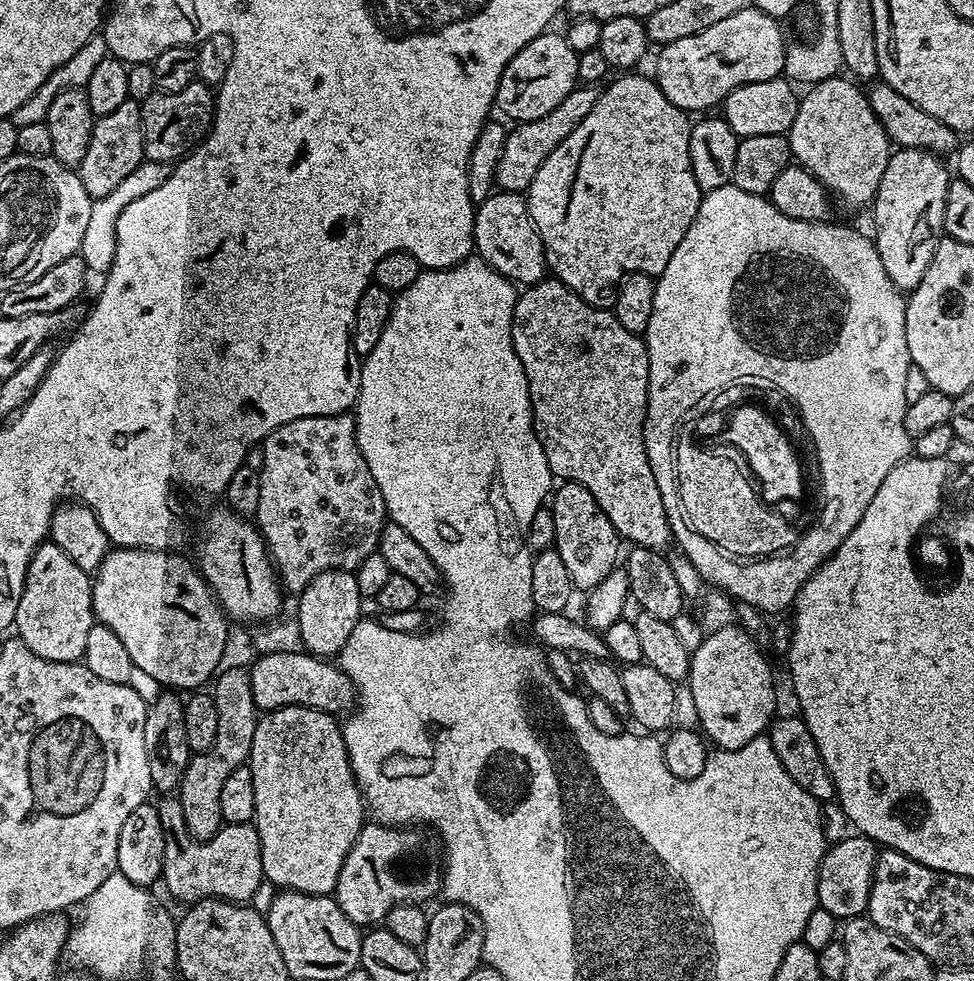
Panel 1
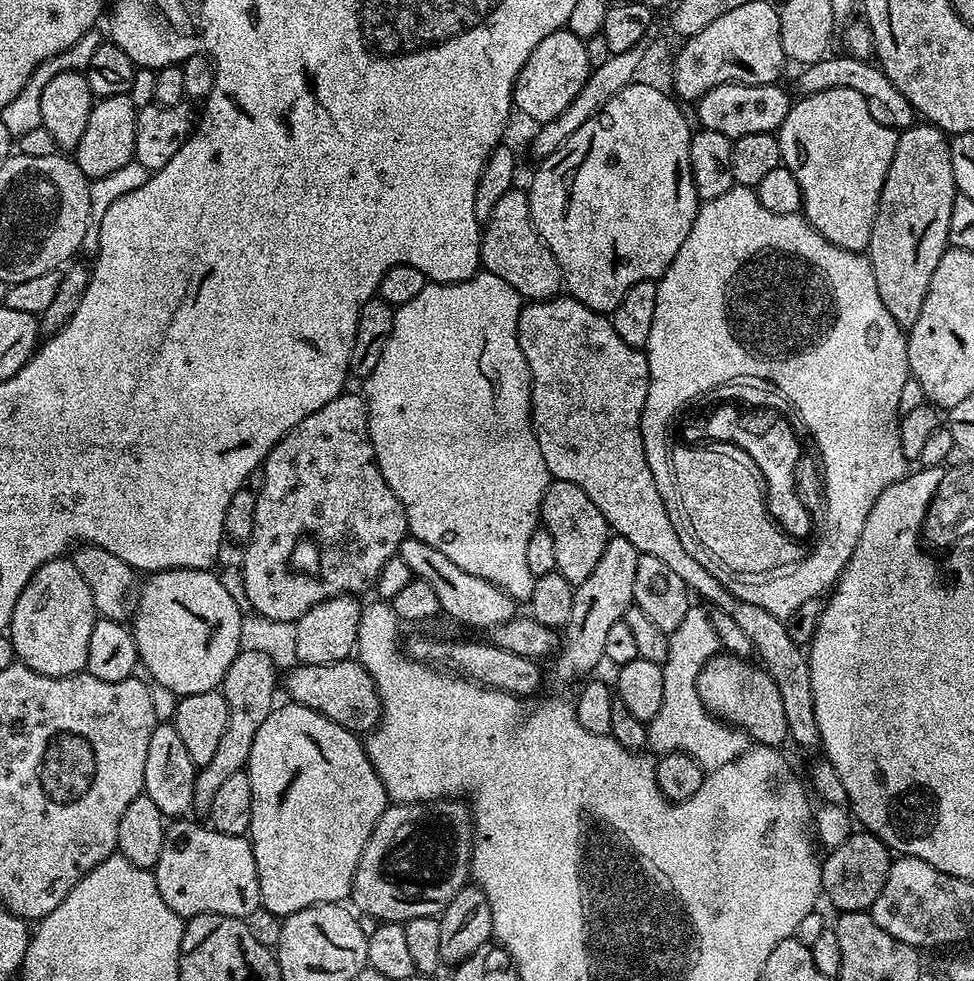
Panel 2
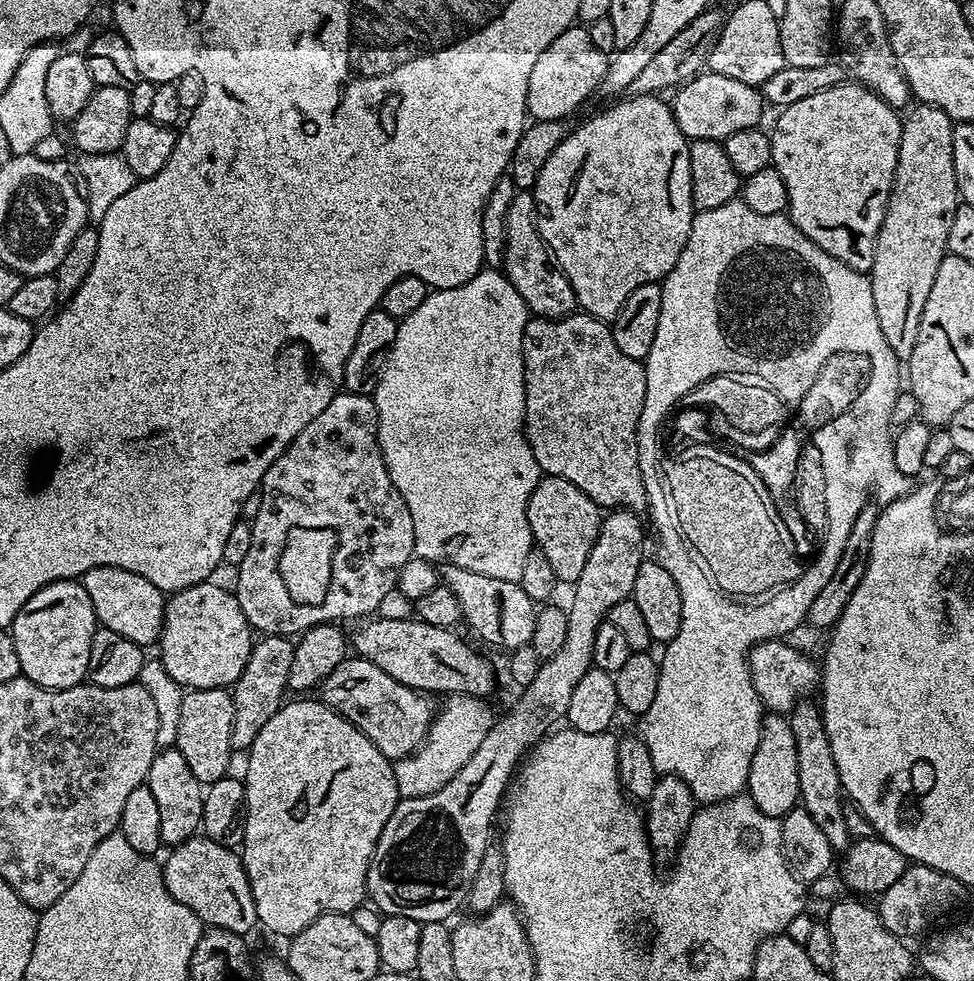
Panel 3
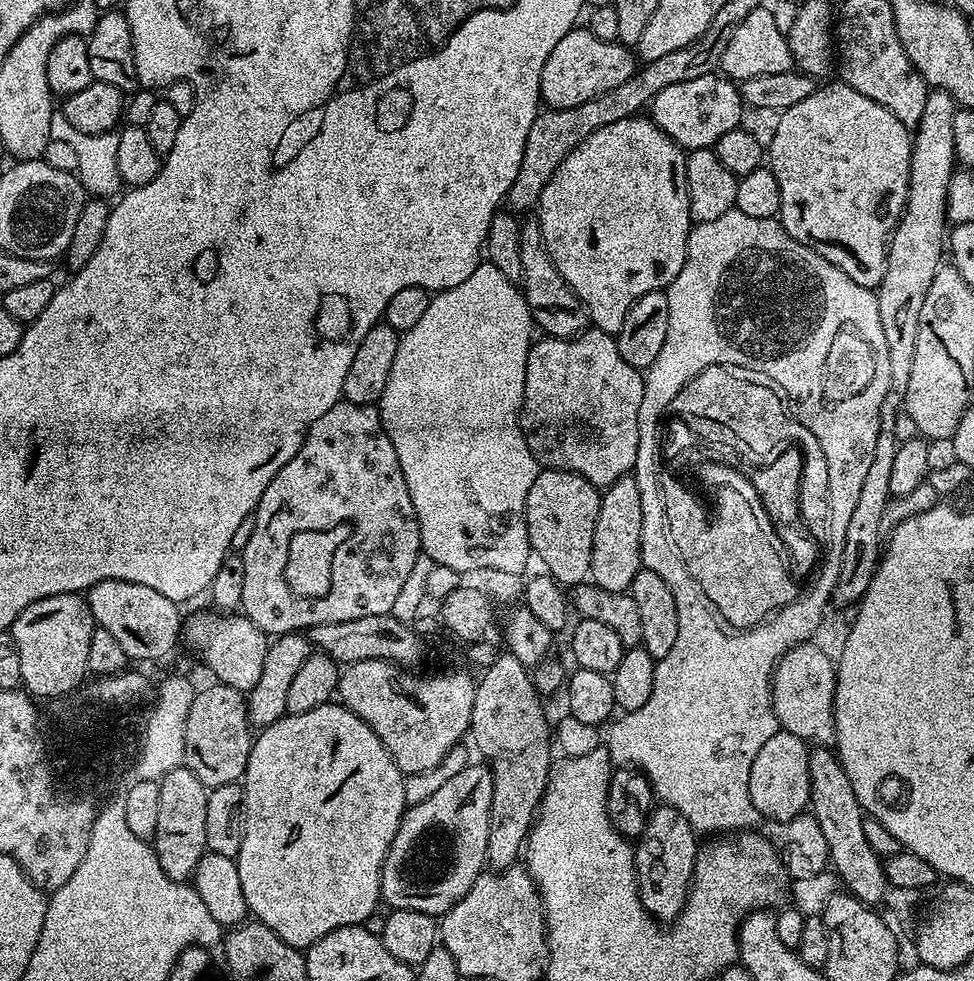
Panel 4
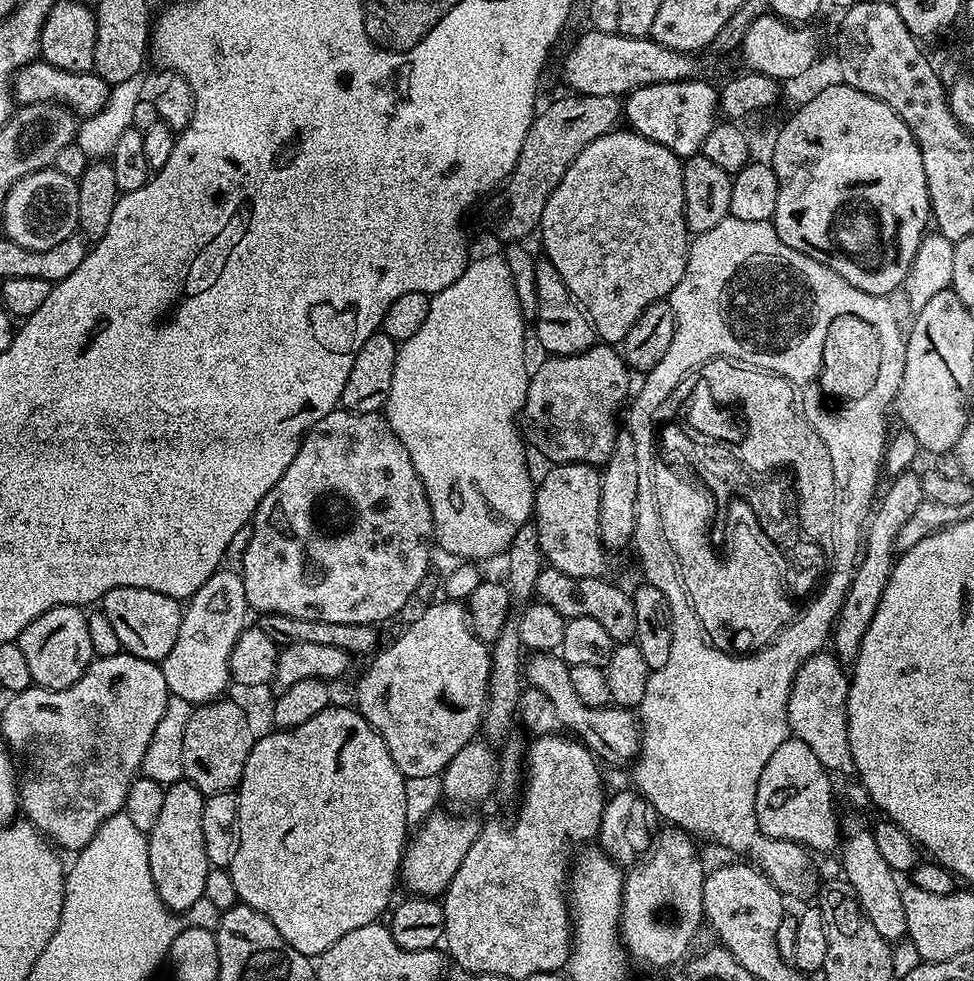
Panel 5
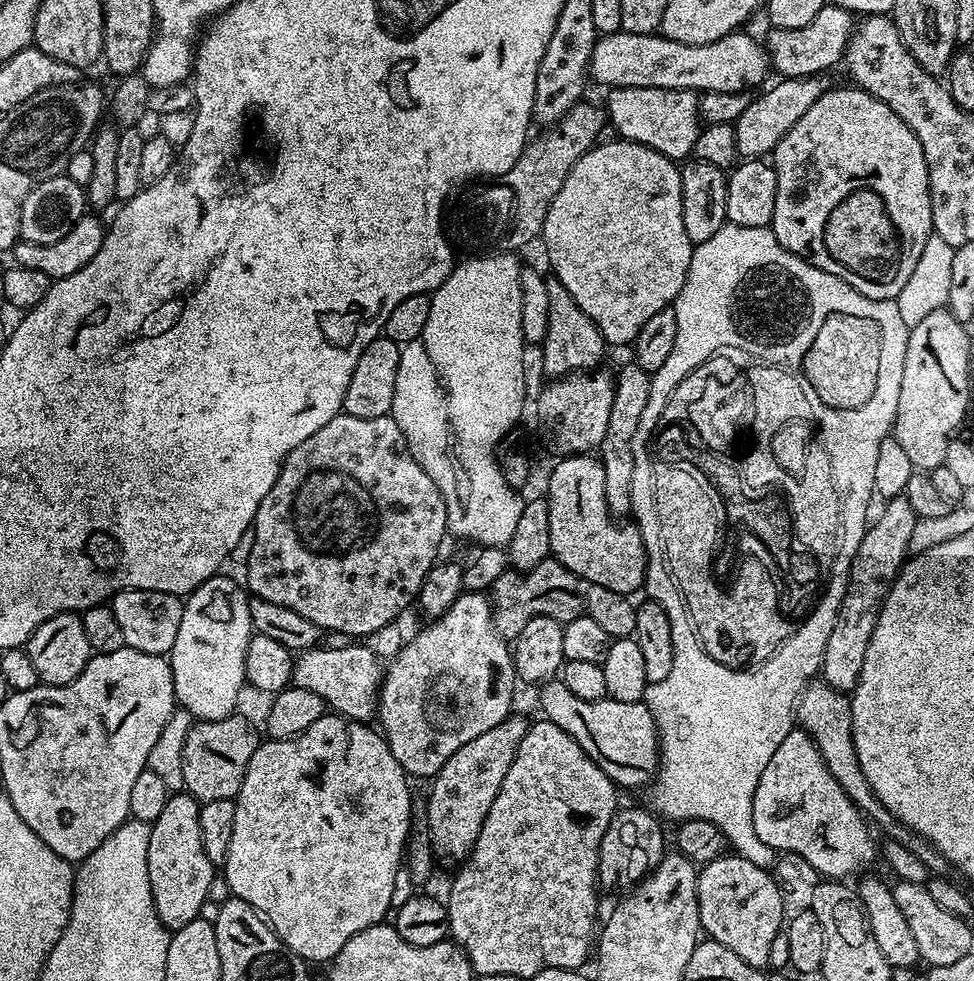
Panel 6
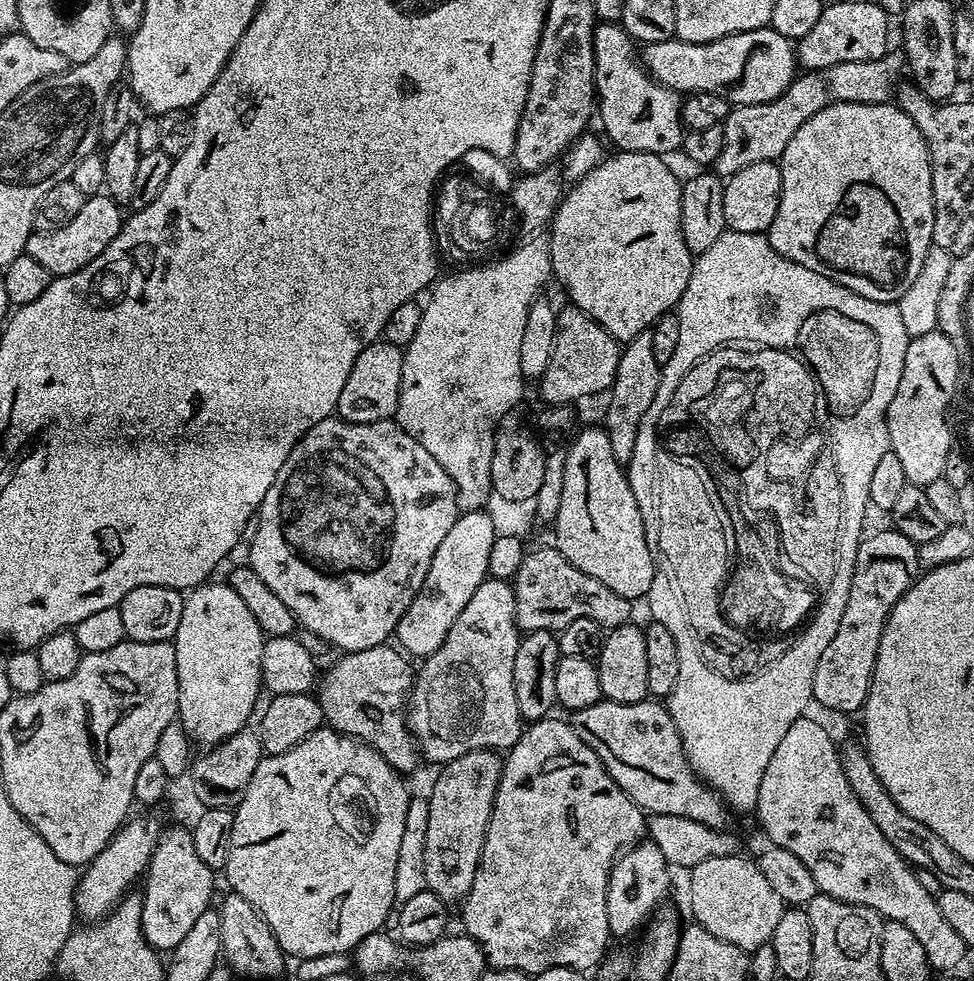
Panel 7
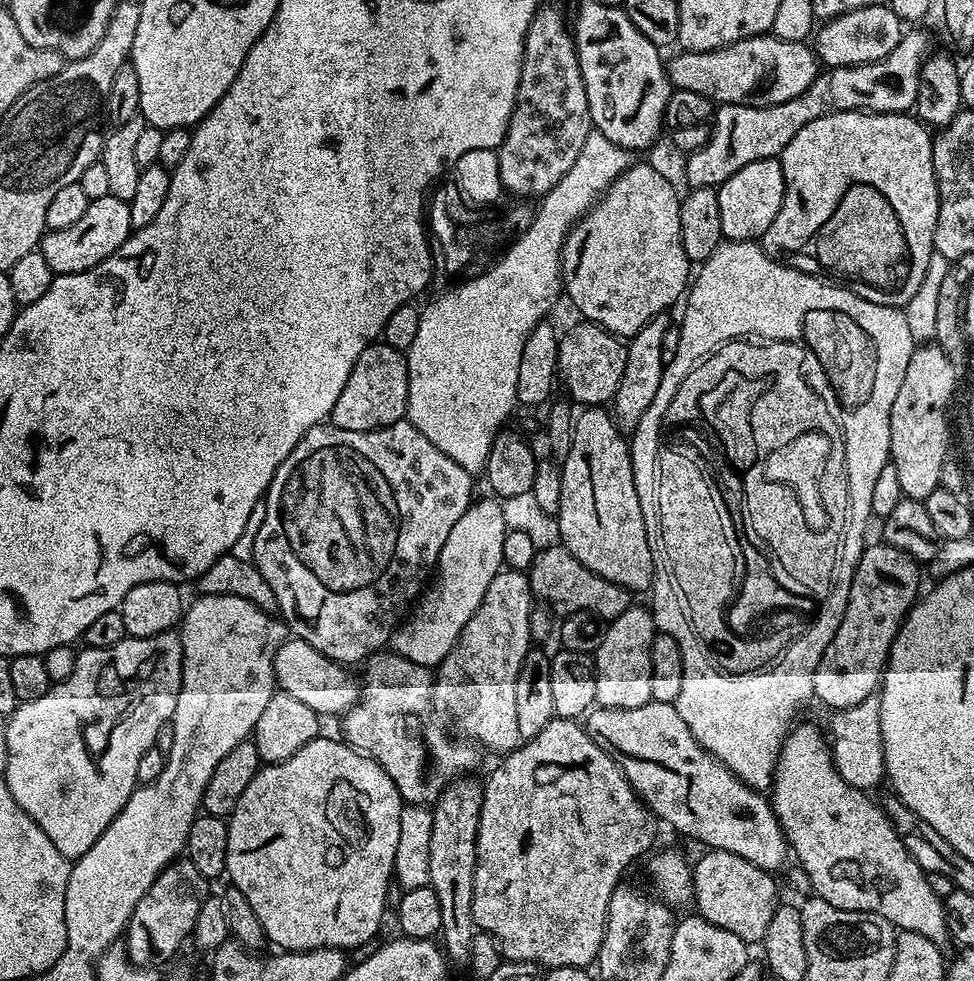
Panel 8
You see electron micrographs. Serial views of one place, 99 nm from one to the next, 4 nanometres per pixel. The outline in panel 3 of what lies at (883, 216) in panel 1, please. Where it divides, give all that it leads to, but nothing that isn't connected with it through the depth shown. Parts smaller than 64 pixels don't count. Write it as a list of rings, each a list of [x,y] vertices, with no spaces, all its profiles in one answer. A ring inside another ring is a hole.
[[[913,103],[902,120],[898,166],[894,174],[892,193],[888,199],[888,209],[876,239],[874,262],[870,273],[874,310],[878,314],[882,334],[898,358],[907,357],[912,350],[912,344],[918,338],[918,322],[922,318],[926,298],[930,296],[934,274],[938,272],[938,266],[948,252],[946,234],[950,234],[950,218],[954,218],[957,203],[958,193],[954,174],[954,121],[942,110],[938,110],[938,106]]]

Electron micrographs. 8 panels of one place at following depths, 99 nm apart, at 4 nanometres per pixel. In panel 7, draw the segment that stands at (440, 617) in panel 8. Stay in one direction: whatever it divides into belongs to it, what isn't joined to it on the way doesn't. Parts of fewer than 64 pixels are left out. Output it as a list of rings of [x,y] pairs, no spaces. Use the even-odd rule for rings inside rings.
[[[464,510],[456,517],[454,526],[450,526],[450,534],[442,538],[438,551],[434,553],[430,570],[426,570],[426,582],[422,582],[414,602],[410,602],[406,614],[402,614],[396,627],[395,643],[409,657],[423,658],[434,654],[434,650],[438,650],[438,646],[446,642],[450,626],[458,622],[458,614],[462,614],[462,609],[466,602],[470,602],[474,590],[478,590],[478,586],[482,586],[488,576],[490,546],[494,546],[496,537],[494,523],[487,511]]]

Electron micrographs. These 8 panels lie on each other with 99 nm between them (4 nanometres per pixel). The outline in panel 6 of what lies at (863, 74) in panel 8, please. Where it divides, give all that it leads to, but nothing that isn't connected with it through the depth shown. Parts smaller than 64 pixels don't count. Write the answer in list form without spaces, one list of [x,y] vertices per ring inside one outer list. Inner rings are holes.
[[[805,76],[803,78],[780,78],[773,88],[765,87],[759,94],[753,95],[749,99],[746,110],[735,122],[736,137],[738,138],[738,150],[744,158],[764,158],[767,157],[778,146],[778,142],[822,98],[822,94],[827,92],[830,84],[820,76]]]

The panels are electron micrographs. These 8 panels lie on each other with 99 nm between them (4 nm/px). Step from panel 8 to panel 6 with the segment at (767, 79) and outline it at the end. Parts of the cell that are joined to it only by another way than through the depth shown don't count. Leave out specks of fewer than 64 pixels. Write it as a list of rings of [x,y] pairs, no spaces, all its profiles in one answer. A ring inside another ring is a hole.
[[[621,30],[609,32],[597,39],[588,63],[588,71],[593,81],[596,79],[598,83],[605,84],[605,89],[608,90],[613,88],[682,88],[697,94],[710,90],[748,92],[759,89],[765,83],[763,80],[767,78],[768,72],[770,73],[770,61],[765,45],[761,41],[759,44],[754,37],[747,36],[744,30],[731,32],[728,36],[723,36],[721,40],[715,40],[709,44],[683,44],[667,40],[665,36],[659,34],[647,36],[646,34],[630,34]]]

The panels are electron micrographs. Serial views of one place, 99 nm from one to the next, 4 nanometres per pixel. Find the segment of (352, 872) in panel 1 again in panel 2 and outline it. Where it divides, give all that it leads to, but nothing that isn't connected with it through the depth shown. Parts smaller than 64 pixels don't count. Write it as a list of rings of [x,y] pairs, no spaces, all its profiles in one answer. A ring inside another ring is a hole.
[[[445,798],[414,804],[389,803],[378,818],[352,883],[351,903],[361,908],[376,922],[407,922],[423,916],[439,917],[450,906],[454,894],[469,883],[472,866],[472,814],[469,805],[460,798]]]

